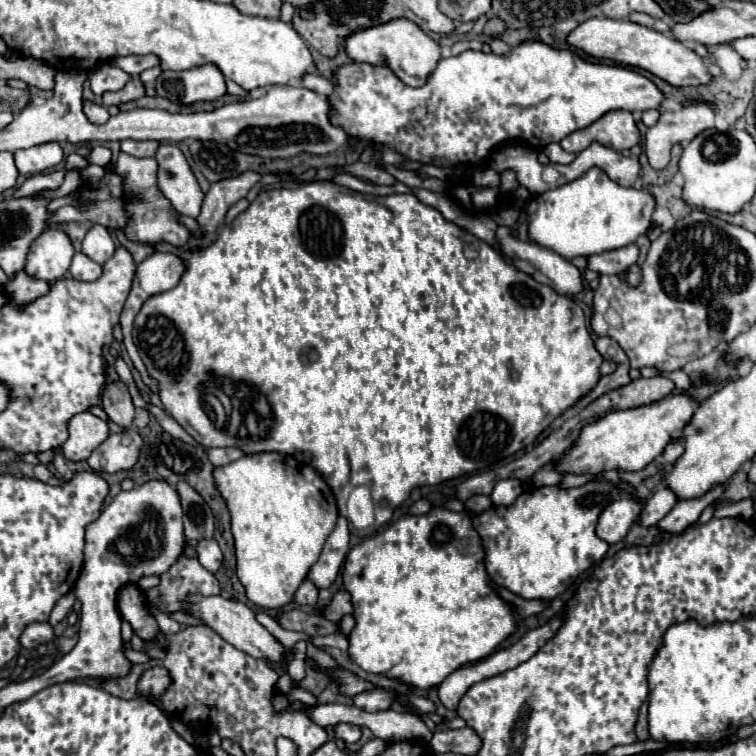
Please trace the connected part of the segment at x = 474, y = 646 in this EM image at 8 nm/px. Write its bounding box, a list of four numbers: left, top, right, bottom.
[343,507,517,689]

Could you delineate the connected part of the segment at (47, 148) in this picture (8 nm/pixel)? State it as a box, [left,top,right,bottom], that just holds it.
[15,143,63,175]

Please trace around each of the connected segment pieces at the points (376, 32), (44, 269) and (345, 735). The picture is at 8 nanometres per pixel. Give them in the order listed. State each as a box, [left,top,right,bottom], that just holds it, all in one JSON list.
[[345,19,441,87],[25,229,73,281],[335,723,361,743]]

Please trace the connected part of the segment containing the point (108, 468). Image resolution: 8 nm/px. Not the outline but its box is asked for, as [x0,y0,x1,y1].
[87,427,143,473]

